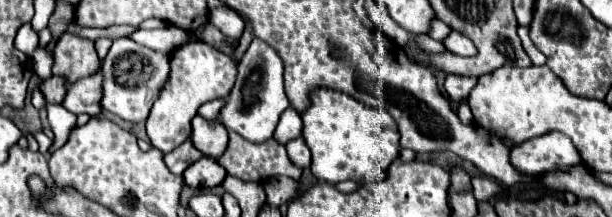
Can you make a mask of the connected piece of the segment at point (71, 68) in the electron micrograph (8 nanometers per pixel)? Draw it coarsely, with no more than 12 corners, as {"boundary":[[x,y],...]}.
{"boundary":[[71,32],[58,40],[53,75],[69,84],[93,74],[93,40]]}

